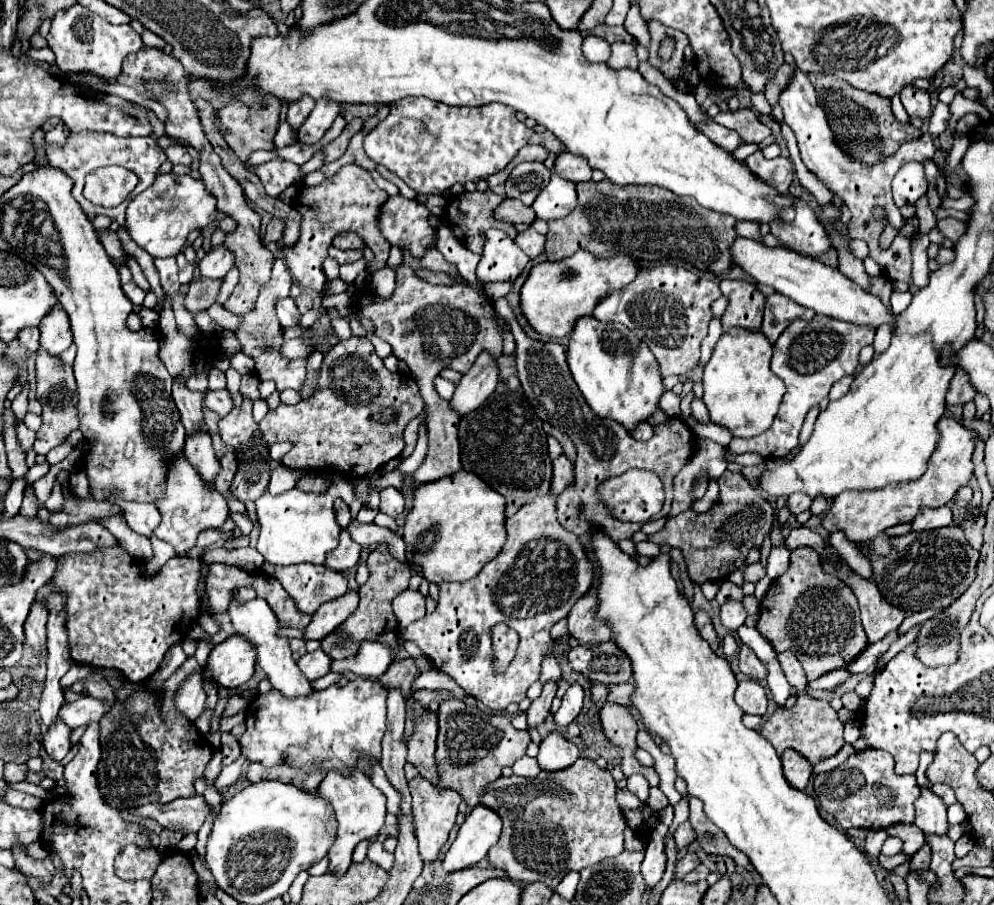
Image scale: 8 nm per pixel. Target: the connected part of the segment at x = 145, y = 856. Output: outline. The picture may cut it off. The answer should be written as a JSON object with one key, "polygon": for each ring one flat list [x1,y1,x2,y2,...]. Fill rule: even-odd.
{"polygon":[[126,845,114,861,116,875,120,879,150,879,162,861,162,853,152,849,138,849,138,845]]}

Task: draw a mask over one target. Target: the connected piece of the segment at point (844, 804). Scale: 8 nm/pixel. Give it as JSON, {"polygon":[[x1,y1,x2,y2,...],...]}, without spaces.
{"polygon":[[864,749,852,753,842,765,828,773,820,773,814,779,816,797,826,813,846,831,850,827,862,829,886,829,896,823,914,821,914,801,920,795,920,787,914,775,896,775,894,759,882,749]]}

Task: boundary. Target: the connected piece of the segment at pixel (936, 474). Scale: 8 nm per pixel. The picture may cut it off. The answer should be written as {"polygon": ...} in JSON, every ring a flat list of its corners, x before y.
{"polygon":[[948,417,938,421,938,433,940,433,940,443,928,461,928,471,920,479,906,481,902,485,888,485,886,489,878,489,878,491,840,493,834,499,830,511,822,517,822,527,828,533,842,531,850,539,850,543,862,545,888,527,894,527,898,523,912,523,920,507,942,507,950,503,956,491,968,485,968,481,972,479,974,473,972,451,976,443,974,437,978,437,978,433,966,429,956,419,948,419]]}

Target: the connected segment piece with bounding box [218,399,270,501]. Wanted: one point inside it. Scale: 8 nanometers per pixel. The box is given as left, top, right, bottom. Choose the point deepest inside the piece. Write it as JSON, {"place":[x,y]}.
{"place":[237,428]}

